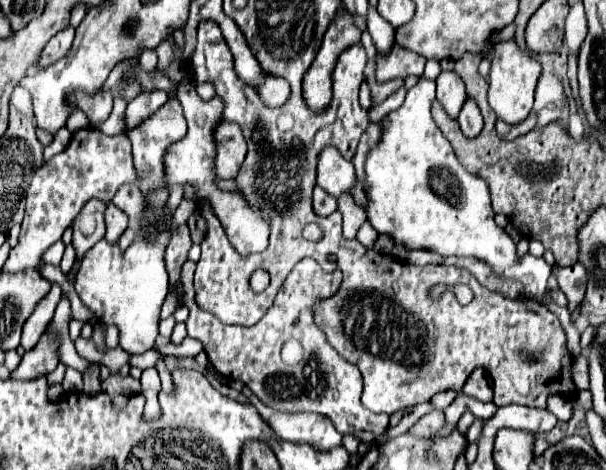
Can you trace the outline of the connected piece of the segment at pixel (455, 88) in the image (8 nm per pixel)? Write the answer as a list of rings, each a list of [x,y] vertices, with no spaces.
[[[442,70],[440,76],[436,78],[436,98],[438,102],[446,108],[446,112],[450,112],[450,116],[458,118],[458,112],[466,100],[466,86],[462,82],[462,78],[456,72],[448,72]]]

